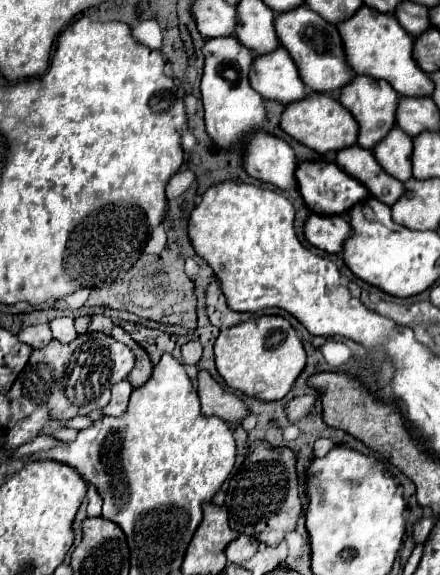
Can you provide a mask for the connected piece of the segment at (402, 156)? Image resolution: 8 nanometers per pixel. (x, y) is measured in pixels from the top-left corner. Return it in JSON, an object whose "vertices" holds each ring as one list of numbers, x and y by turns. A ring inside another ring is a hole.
{"vertices":[[394,127,374,149,378,163,388,171,392,177,400,181,412,179,412,149,414,141,410,135]]}

